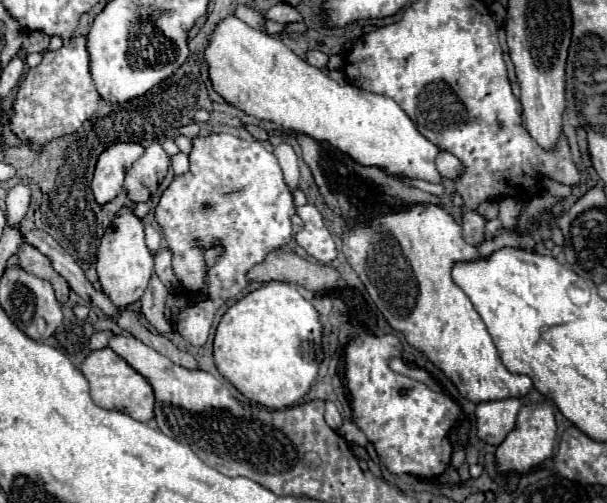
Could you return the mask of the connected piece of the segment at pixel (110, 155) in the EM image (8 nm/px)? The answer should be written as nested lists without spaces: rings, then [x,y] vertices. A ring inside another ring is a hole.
[[[117,142],[97,158],[91,190],[99,204],[113,200],[123,190],[123,178],[129,166],[143,154],[139,142]]]

